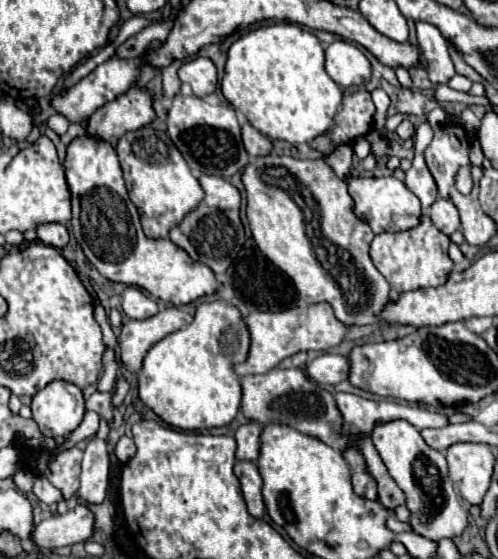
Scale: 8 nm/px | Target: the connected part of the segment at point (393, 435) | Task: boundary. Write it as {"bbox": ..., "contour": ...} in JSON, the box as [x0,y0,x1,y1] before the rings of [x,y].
{"bbox":[372,420,466,540],"contour":[[[396,420],[388,424],[380,424],[374,430],[372,442],[390,474],[390,478],[400,486],[406,496],[406,508],[410,510],[408,524],[412,526],[414,534],[426,536],[428,540],[442,540],[442,538],[456,538],[460,536],[466,526],[466,512],[458,502],[458,494],[454,492],[452,480],[448,476],[448,464],[442,452],[430,448],[420,432],[406,420]]]}

